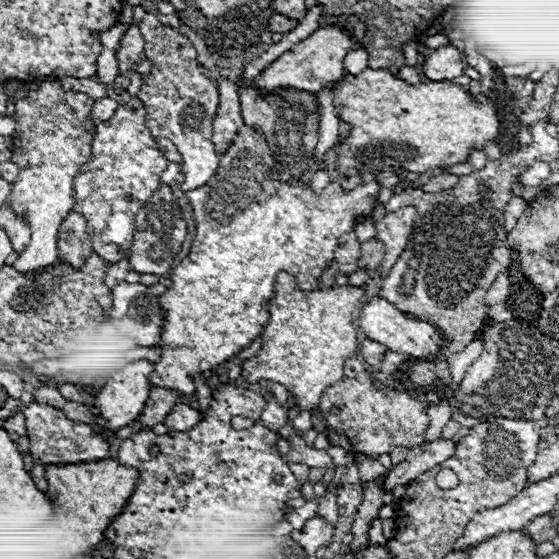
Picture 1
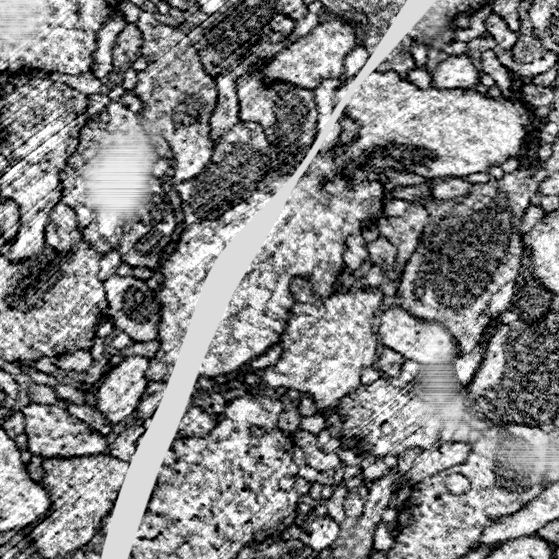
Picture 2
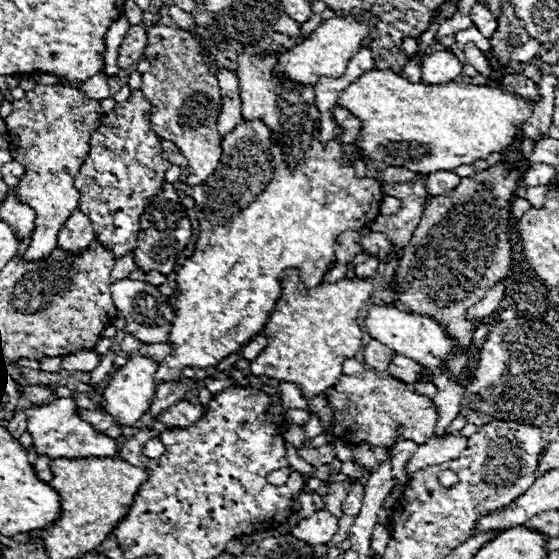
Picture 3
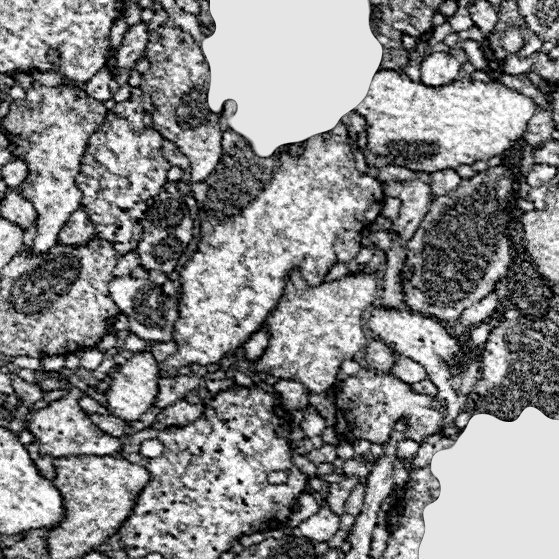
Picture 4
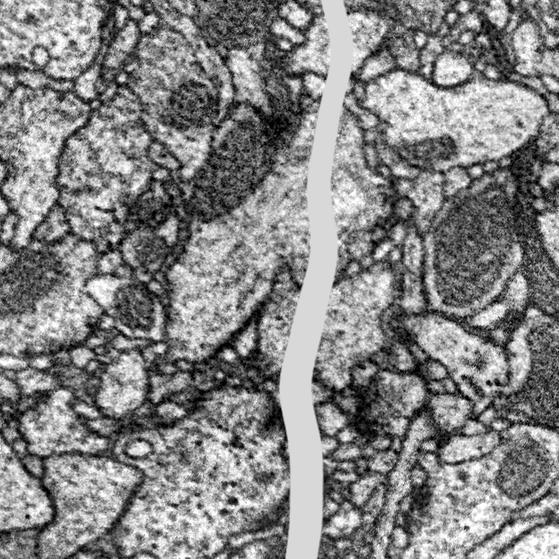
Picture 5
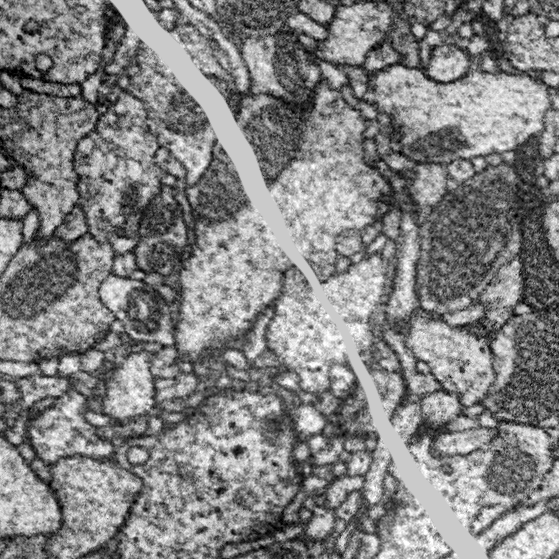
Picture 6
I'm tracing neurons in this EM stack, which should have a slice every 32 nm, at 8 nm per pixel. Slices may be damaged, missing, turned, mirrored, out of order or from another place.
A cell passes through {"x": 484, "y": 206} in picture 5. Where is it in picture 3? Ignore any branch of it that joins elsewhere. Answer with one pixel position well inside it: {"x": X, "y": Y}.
{"x": 461, "y": 251}

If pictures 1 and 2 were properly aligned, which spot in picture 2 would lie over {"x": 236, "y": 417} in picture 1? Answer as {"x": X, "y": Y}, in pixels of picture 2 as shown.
{"x": 251, "y": 425}

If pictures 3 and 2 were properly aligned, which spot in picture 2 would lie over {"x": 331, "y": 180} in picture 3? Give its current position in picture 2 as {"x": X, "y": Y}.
{"x": 333, "y": 181}

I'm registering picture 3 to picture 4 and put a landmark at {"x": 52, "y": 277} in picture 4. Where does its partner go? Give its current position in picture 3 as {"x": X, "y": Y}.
{"x": 52, "y": 277}

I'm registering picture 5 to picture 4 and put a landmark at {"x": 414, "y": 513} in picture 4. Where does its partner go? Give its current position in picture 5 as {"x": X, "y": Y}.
{"x": 433, "y": 512}

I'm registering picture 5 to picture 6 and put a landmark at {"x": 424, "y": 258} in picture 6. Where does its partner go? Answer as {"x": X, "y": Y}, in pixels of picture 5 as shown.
{"x": 432, "y": 262}

